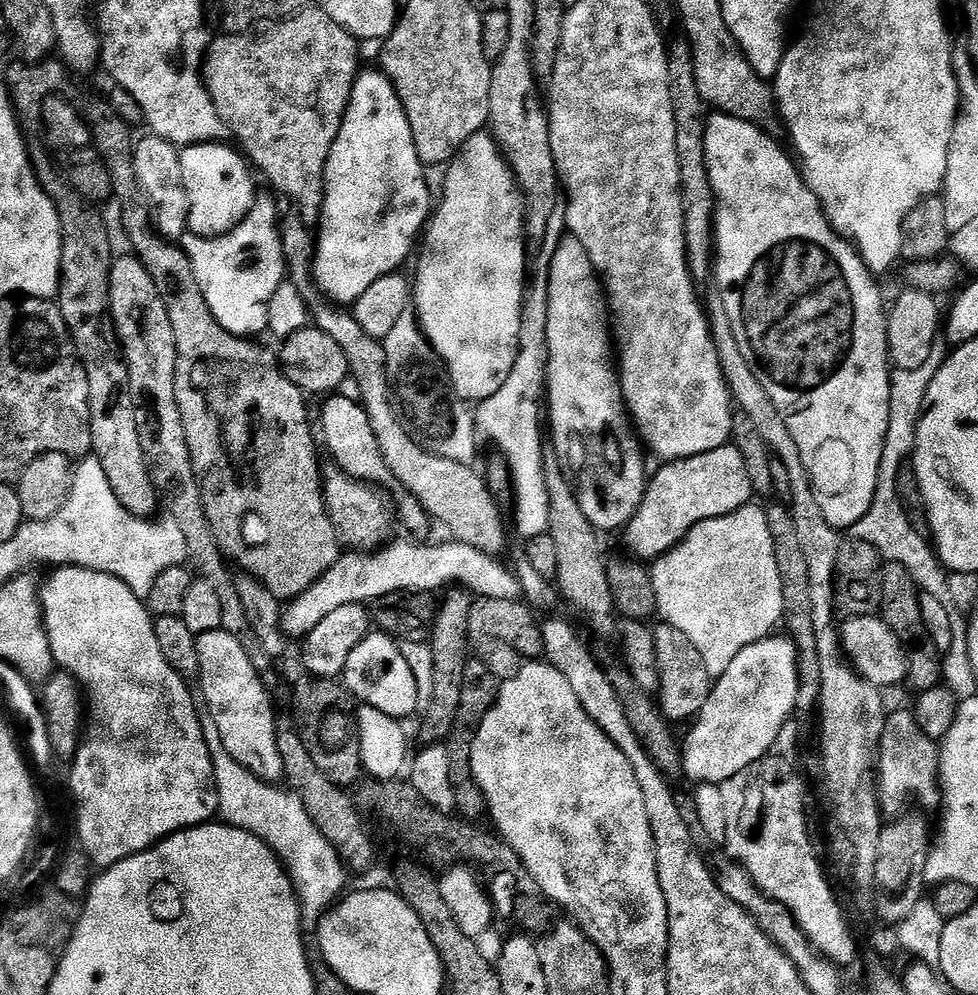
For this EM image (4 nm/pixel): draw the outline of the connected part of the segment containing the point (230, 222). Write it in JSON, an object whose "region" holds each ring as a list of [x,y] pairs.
{"region":[[[224,142],[190,144],[181,151],[182,176],[190,202],[188,232],[191,235],[226,236],[248,217],[249,210],[256,204],[258,189],[252,181],[253,169],[235,147],[228,146]]]}

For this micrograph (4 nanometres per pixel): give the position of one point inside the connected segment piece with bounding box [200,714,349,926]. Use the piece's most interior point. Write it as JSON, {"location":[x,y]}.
{"location":[277,816]}

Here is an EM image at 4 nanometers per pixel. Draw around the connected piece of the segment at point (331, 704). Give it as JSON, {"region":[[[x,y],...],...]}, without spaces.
{"region":[[[304,674],[296,689],[291,689],[291,698],[296,729],[302,734],[302,742],[306,742],[306,750],[310,750],[310,758],[314,758],[318,770],[342,789],[351,789],[351,784],[359,785],[365,770],[360,727],[356,721],[358,704],[348,689],[335,679]]]}

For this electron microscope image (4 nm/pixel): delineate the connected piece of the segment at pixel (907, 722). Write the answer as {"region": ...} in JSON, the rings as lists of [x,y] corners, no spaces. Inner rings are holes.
{"region":[[[911,711],[891,713],[888,716],[888,725],[884,727],[878,753],[878,791],[880,807],[883,815],[888,818],[907,813],[908,804],[915,800],[924,808],[941,807],[940,750],[937,741],[922,734]]]}

